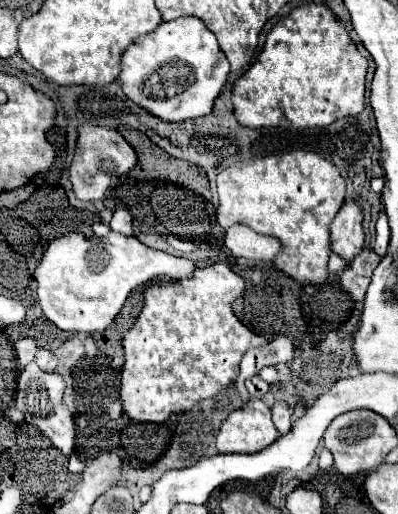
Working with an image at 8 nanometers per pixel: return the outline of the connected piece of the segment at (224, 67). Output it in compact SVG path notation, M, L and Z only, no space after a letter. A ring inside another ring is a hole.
M185 16L163 22L155 32L141 36L121 56L119 86L123 94L163 122L183 122L207 116L229 74L229 62L217 38L201 20Z

